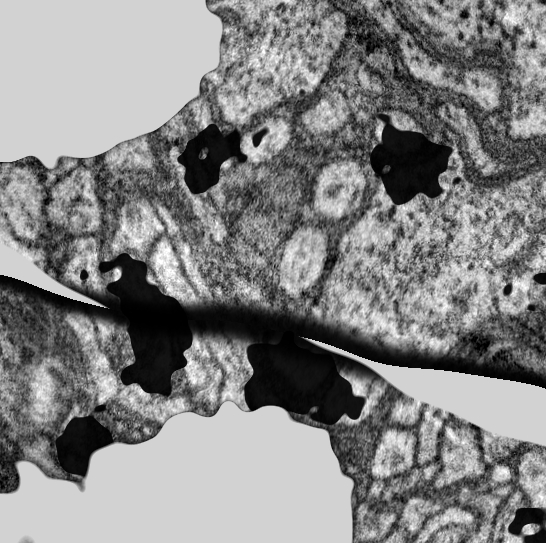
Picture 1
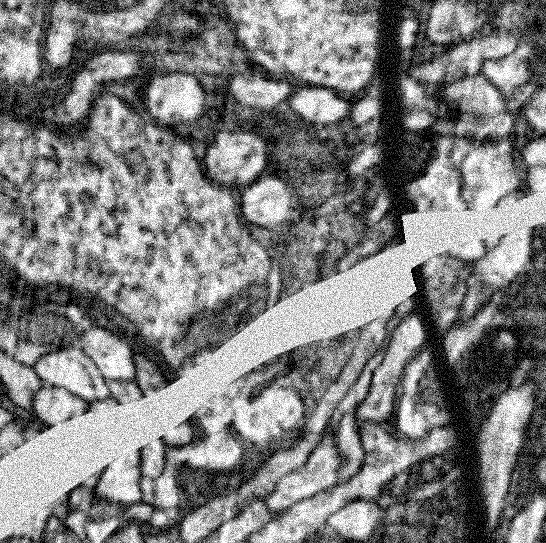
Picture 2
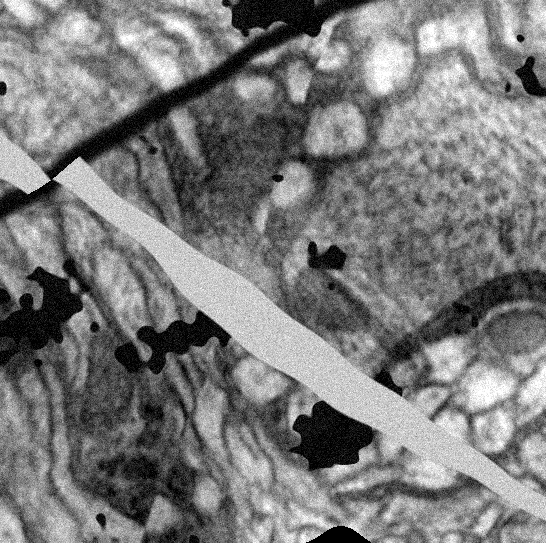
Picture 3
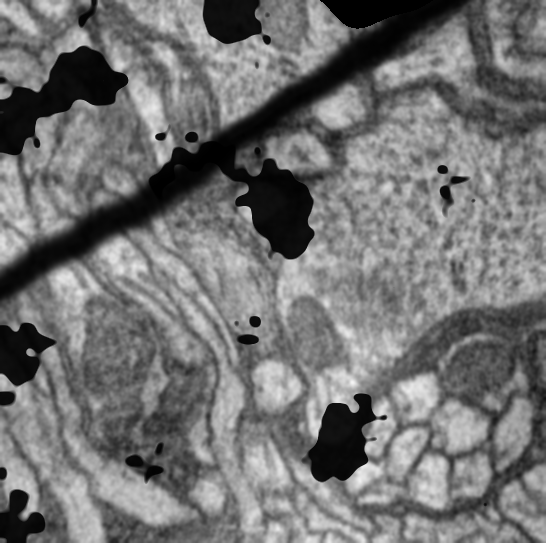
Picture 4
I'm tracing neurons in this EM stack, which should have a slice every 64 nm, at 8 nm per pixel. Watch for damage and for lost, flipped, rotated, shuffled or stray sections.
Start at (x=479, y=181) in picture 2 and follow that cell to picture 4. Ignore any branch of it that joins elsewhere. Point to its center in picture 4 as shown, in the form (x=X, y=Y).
(x=8, y=196)

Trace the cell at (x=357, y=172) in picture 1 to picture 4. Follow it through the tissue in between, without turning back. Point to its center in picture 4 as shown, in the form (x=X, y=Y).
(x=294, y=152)

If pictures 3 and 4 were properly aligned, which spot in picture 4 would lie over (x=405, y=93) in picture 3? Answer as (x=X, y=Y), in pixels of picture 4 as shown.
(x=369, y=128)

